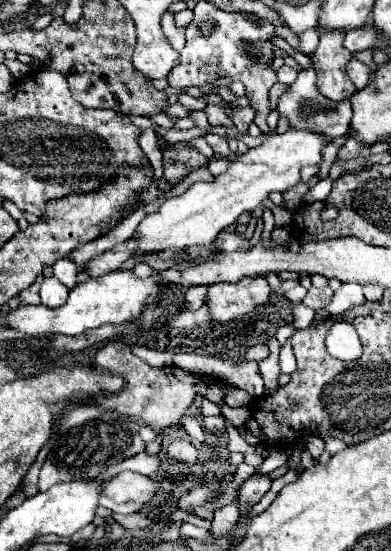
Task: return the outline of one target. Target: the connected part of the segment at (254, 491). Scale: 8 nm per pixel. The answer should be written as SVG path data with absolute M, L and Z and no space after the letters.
M256 468L255 474L249 477L249 481L239 491L239 508L240 506L252 506L259 503L271 487L270 478L267 475L257 475L258 469Z

